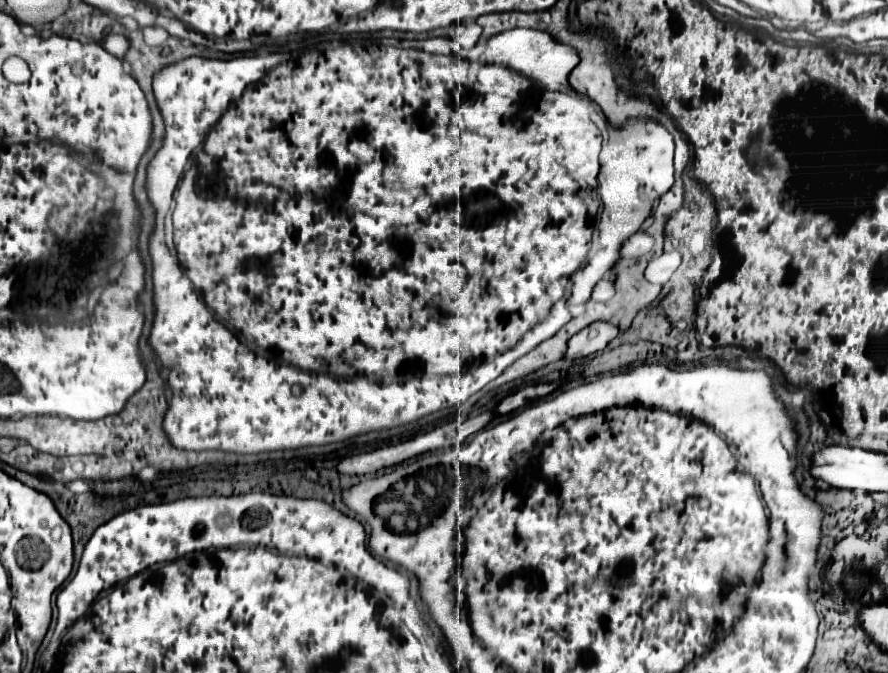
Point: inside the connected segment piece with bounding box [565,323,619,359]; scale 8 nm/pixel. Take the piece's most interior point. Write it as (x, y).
(583, 344)

